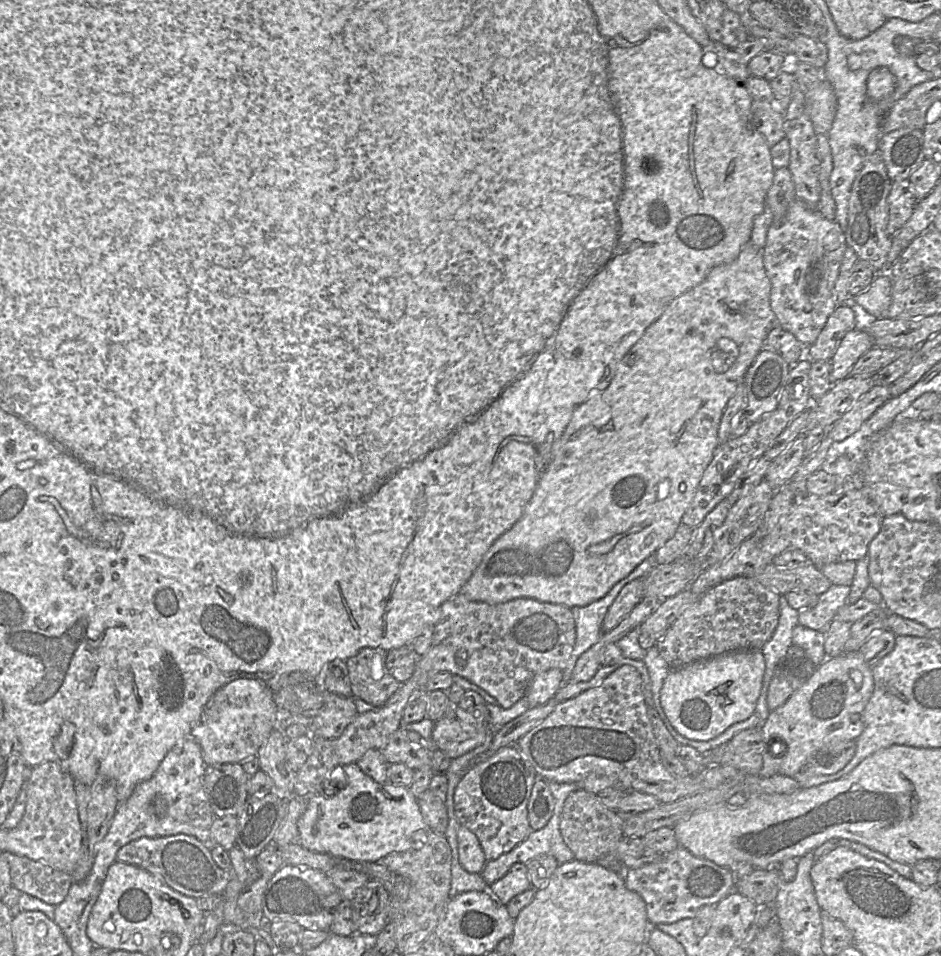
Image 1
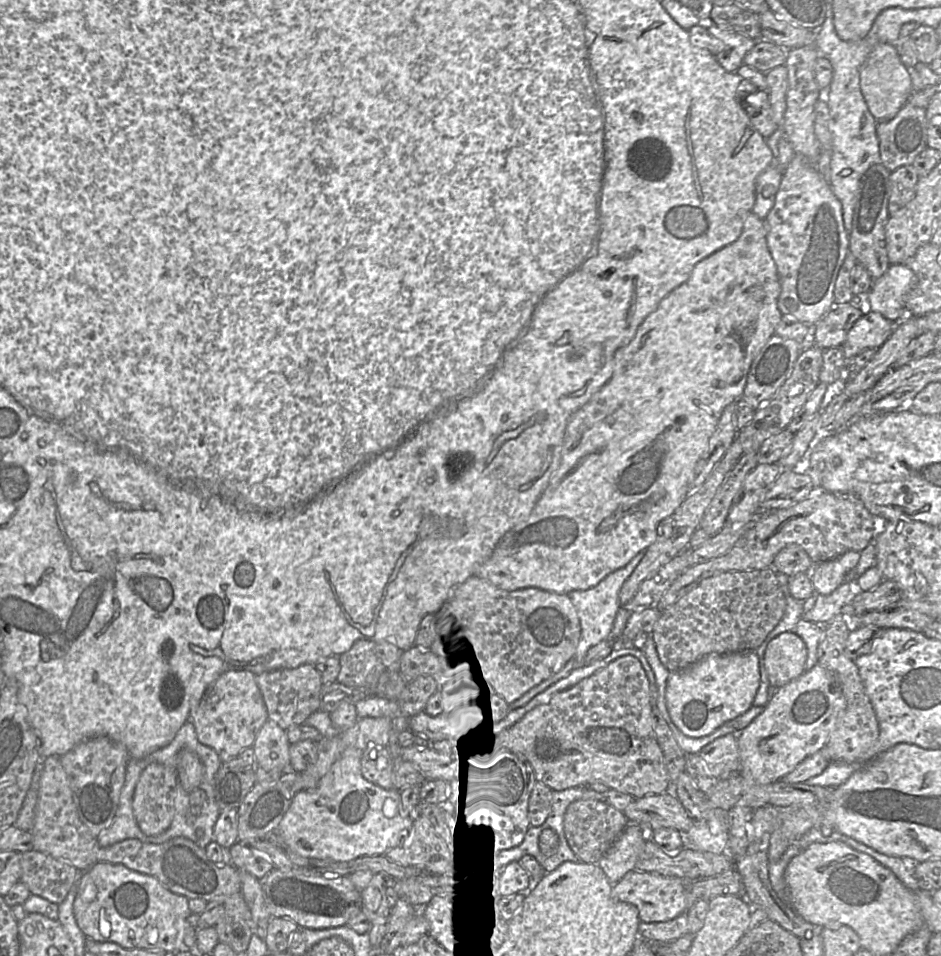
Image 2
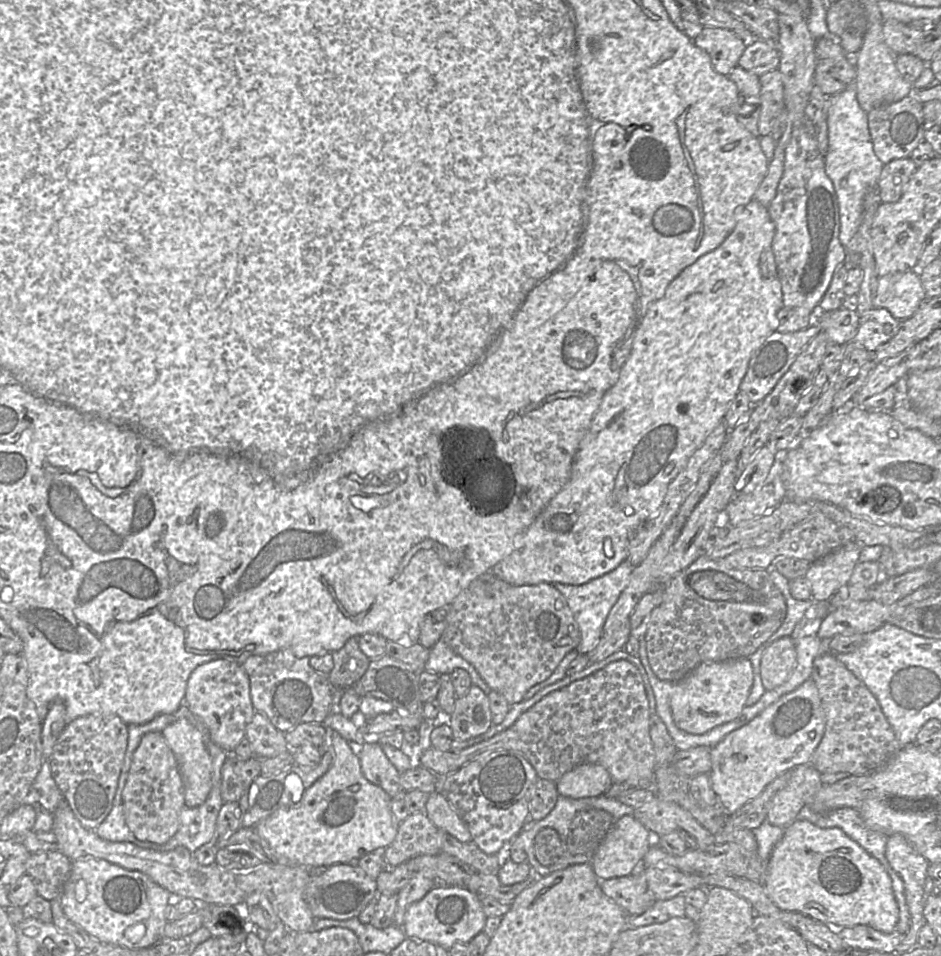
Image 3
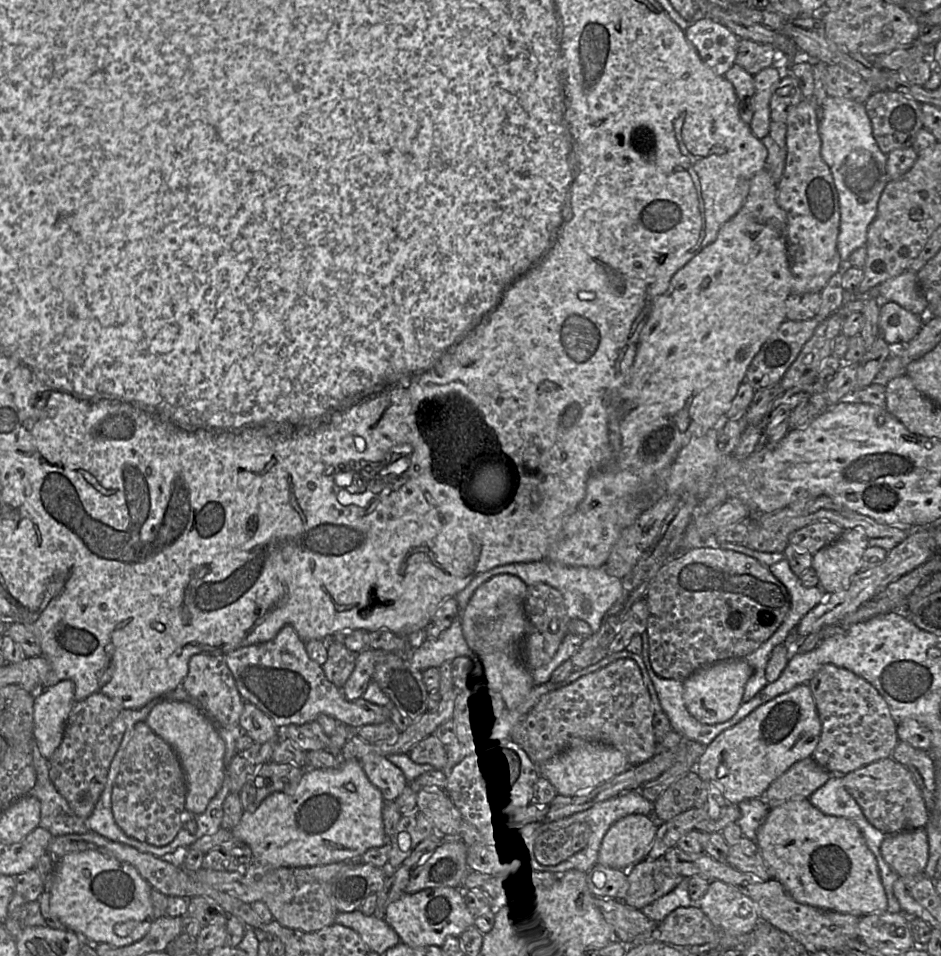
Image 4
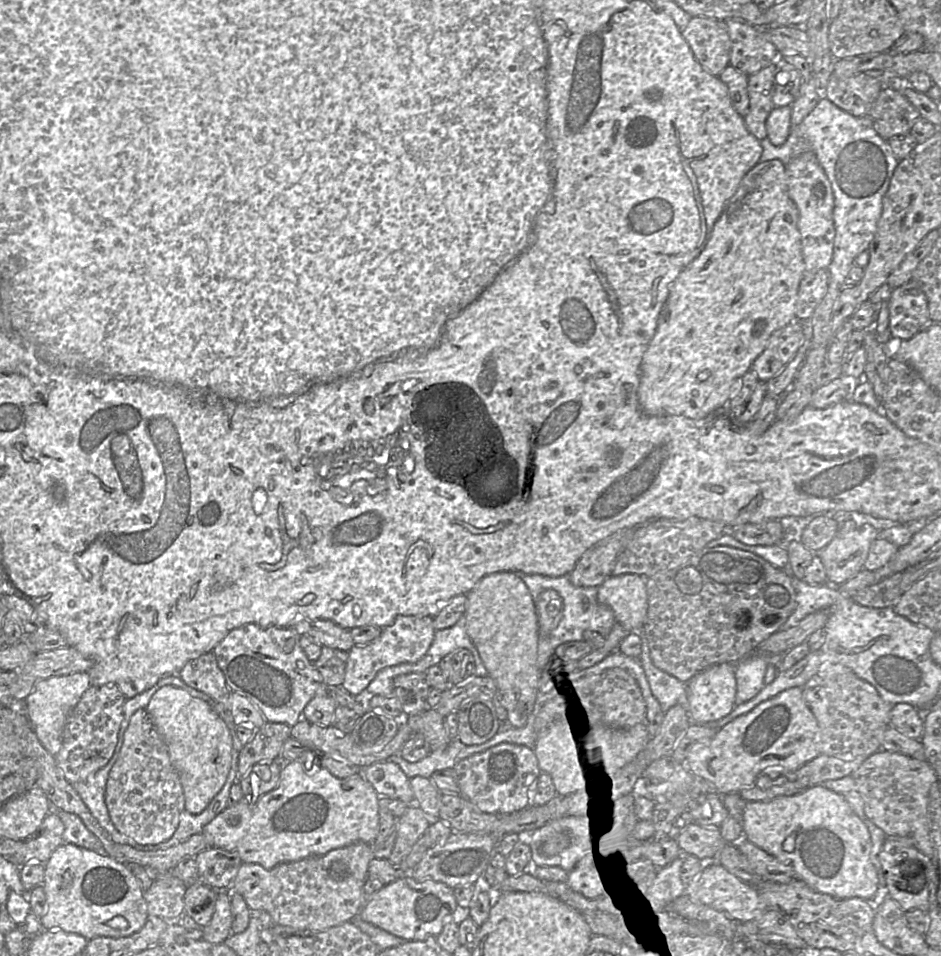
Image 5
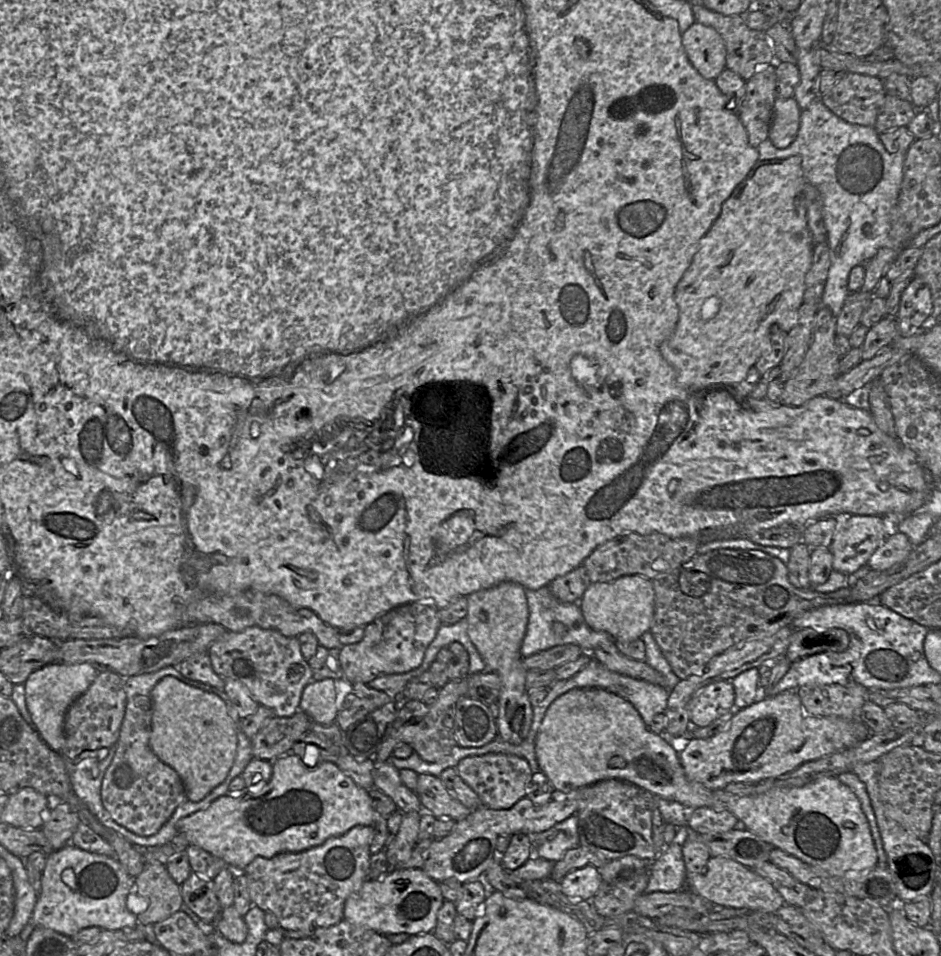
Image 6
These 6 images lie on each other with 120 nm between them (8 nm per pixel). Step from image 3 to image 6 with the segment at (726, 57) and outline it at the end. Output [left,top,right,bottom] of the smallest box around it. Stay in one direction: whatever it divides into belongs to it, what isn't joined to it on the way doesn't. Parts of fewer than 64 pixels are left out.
[681,21,726,80]

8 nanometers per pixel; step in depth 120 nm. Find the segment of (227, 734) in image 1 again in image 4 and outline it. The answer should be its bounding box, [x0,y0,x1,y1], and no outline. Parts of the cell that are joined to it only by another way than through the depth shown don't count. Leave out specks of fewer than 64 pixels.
[181,653,244,729]

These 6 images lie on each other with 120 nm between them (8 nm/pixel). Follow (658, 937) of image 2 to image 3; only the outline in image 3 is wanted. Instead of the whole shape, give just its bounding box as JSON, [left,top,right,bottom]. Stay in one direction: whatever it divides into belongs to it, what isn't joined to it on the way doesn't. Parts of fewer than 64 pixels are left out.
[628,894,685,927]

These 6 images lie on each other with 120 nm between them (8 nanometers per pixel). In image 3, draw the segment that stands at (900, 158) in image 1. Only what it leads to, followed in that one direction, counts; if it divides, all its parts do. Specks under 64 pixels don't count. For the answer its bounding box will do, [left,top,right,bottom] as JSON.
[867,96,924,164]

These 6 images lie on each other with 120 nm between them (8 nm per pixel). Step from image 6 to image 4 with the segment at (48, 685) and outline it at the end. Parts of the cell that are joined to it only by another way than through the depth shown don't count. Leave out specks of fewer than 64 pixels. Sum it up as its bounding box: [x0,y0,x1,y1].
[33,680,75,759]

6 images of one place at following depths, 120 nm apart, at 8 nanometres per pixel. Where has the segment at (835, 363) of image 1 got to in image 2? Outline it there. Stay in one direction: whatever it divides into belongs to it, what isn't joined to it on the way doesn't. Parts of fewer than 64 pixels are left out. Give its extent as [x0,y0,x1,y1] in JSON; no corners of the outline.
[842,310,895,359]

